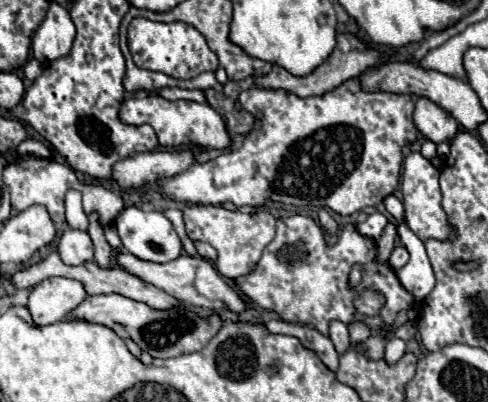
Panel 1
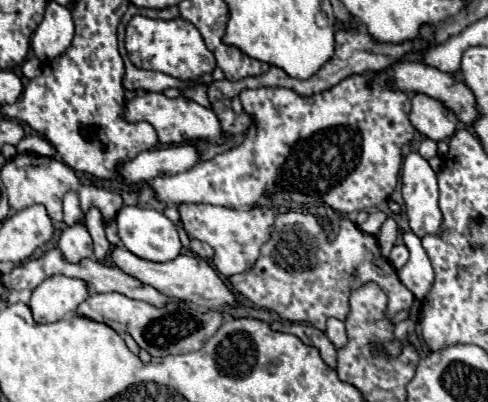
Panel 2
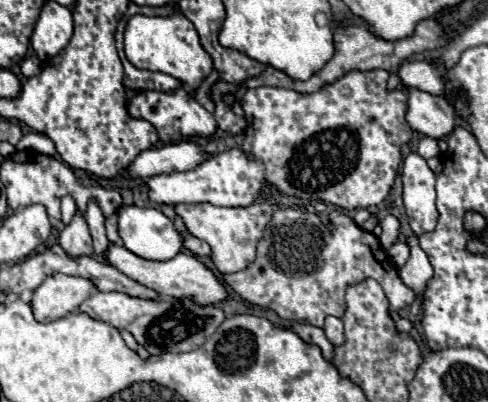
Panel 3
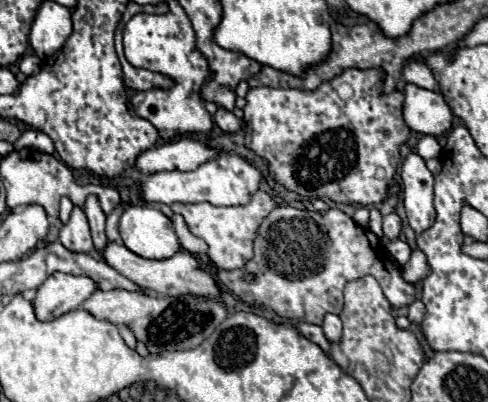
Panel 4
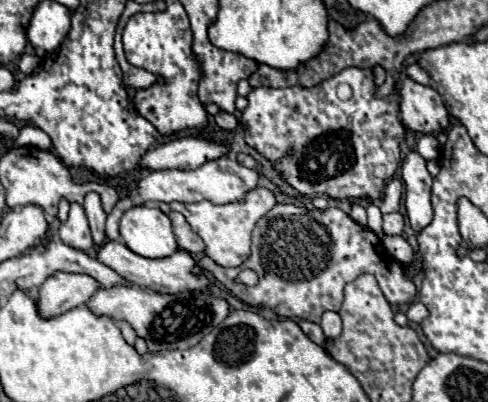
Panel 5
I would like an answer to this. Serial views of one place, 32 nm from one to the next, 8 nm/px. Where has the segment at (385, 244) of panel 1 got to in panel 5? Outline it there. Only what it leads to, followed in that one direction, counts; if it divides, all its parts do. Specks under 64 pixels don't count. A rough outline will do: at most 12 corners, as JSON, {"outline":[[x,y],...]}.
{"outline":[[384,214],[384,234],[402,234],[404,216]]}

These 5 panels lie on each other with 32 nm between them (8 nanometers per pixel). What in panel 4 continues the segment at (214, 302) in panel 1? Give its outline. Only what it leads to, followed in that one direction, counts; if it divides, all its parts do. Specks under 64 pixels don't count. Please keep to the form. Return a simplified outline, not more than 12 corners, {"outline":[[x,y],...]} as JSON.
{"outline":[[108,242],[102,260],[158,296],[220,296],[186,250],[148,260]]}

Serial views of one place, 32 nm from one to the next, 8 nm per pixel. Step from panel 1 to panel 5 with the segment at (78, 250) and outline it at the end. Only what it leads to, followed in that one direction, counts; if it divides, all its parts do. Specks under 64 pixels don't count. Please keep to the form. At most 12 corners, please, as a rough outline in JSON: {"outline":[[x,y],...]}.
{"outline":[[70,204],[60,226],[64,244],[94,248],[82,204]]}

